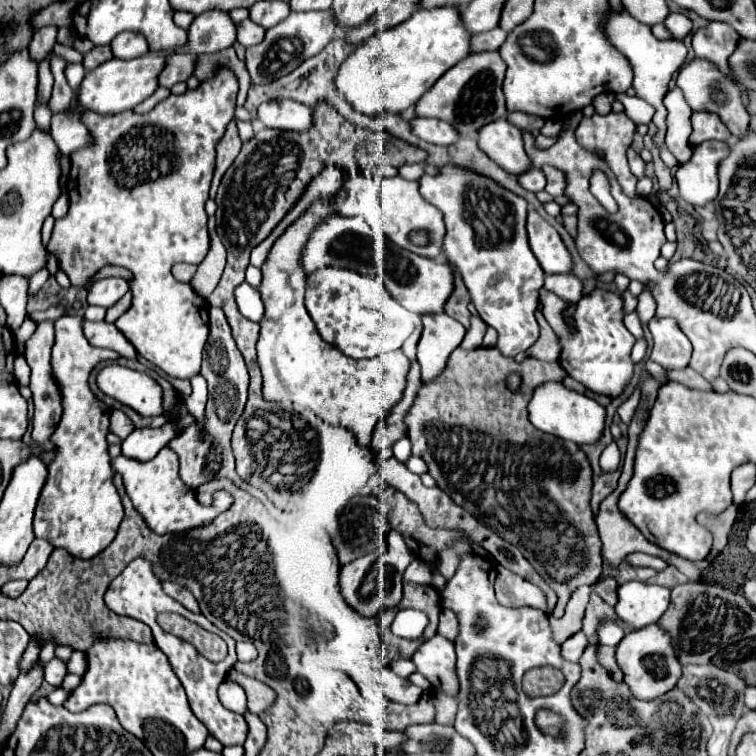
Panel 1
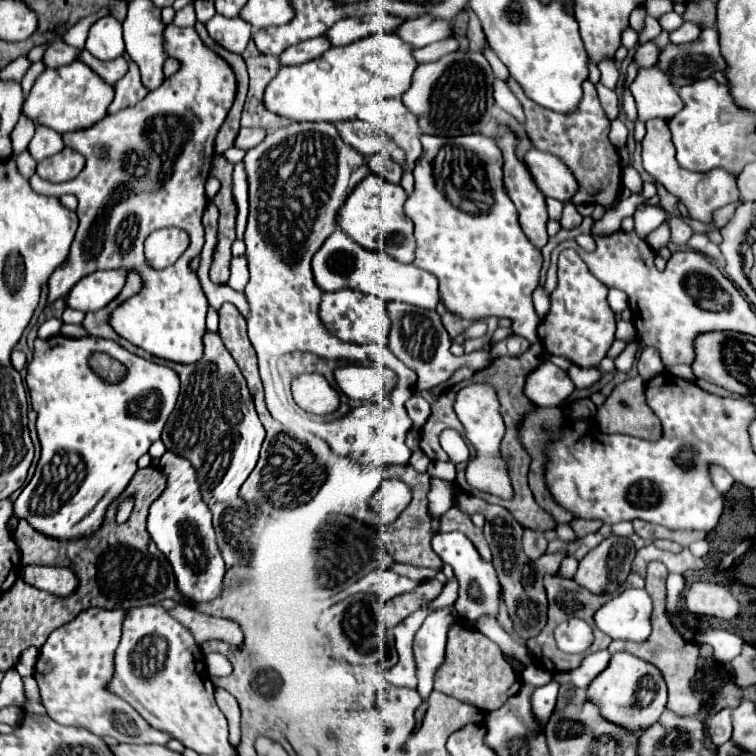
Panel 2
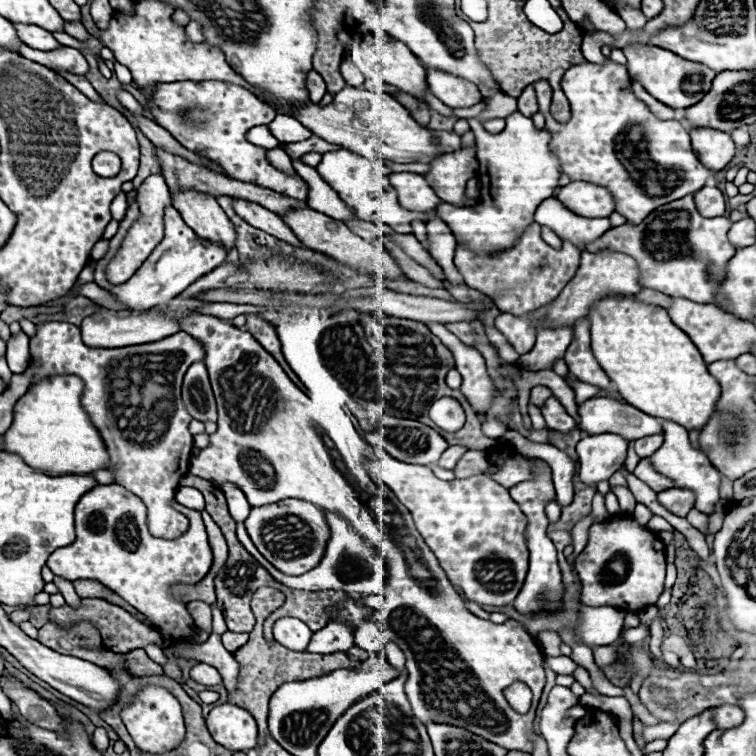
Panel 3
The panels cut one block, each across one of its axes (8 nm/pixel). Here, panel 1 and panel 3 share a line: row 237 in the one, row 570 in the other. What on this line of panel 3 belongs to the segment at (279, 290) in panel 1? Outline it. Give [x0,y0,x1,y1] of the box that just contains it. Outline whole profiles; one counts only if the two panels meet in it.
[244,500,330,576]

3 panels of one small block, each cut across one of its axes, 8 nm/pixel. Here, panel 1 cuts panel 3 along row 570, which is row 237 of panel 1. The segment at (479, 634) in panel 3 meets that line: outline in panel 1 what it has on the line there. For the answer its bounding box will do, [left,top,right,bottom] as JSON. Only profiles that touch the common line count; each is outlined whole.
[379,176,446,258]

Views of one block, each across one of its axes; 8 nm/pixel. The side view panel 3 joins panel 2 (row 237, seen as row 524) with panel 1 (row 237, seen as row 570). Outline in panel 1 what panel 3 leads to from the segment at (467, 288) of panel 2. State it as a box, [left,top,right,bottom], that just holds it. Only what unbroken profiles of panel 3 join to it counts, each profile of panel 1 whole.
[420,166,544,358]

